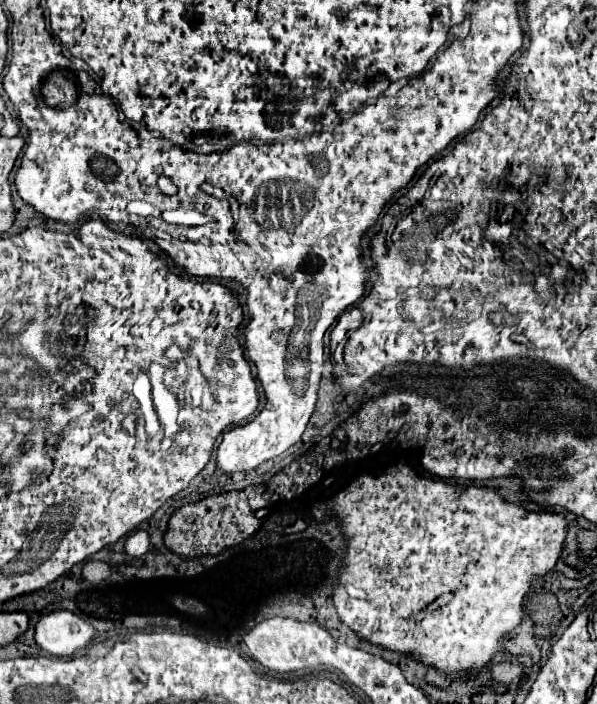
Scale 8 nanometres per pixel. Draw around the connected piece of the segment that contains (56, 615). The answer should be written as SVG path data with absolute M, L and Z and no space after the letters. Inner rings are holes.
M64 609L42 615L34 627L36 643L56 657L70 657L80 647L86 647L94 633L92 625Z

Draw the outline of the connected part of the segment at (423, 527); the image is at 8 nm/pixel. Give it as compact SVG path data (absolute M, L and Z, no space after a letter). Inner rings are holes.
M398 461L394 467L390 467L386 473L370 475L362 473L356 479L352 479L340 493L336 493L330 501L320 501L310 505L310 513L316 521L322 519L336 519L338 527L342 529L342 535L346 539L346 555L342 559L342 575L336 579L336 587L332 591L332 601L338 611L340 621L356 633L358 639L364 639L372 645L380 645L388 651L396 651L402 655L408 655L428 667L436 667L438 671L454 677L454 679L466 679L472 675L478 675L490 659L502 651L500 641L508 637L516 625L520 625L524 617L524 599L530 593L530 587L534 579L544 577L554 569L554 565L560 559L568 521L562 513L534 513L526 511L520 505L514 505L506 501L500 493L496 493L494 487L482 487L482 485L454 485L442 479L428 479L418 475L406 461Z

